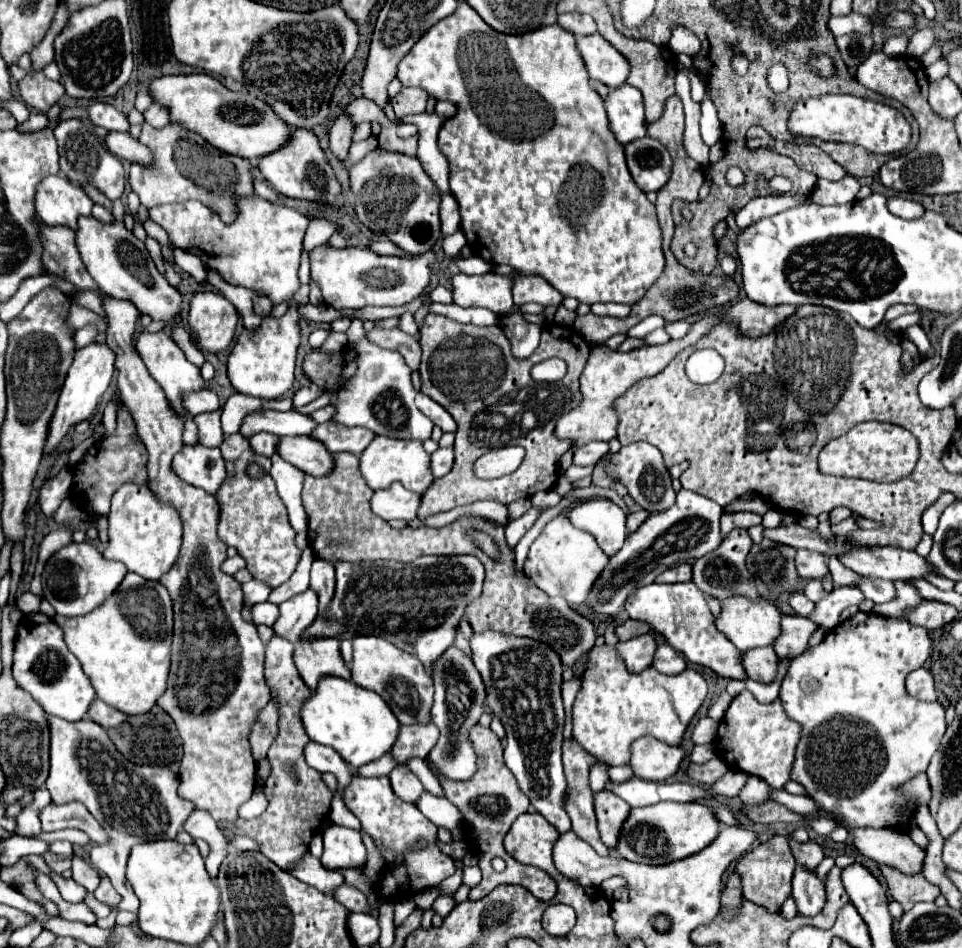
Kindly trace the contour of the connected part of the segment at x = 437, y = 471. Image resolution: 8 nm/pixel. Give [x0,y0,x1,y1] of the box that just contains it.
[432,448,454,478]

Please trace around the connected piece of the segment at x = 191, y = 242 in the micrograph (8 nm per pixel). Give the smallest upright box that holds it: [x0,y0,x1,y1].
[148,196,310,306]

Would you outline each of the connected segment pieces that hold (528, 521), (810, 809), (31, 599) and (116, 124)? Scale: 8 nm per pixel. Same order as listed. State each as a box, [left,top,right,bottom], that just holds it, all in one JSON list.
[[506,508,540,550],[774,790,818,816],[16,592,40,614],[88,102,128,132]]

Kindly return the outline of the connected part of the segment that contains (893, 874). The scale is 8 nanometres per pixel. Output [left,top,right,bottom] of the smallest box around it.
[878,864,940,912]

